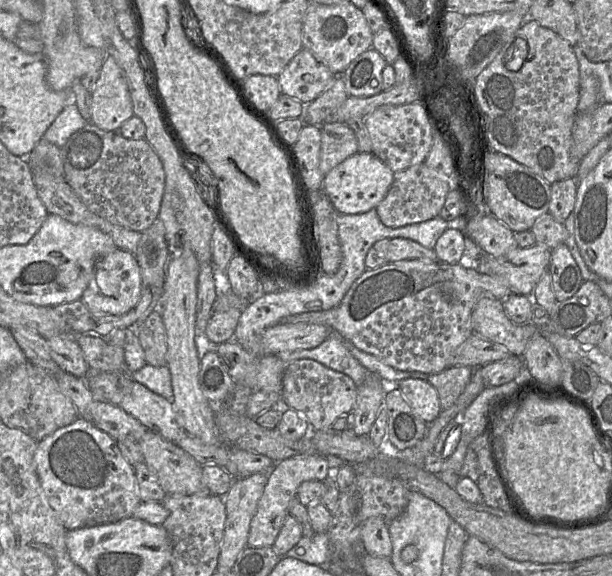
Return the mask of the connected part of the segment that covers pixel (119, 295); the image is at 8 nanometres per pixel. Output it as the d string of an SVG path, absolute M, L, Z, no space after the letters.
M117 248L96 262L90 281L80 299L92 312L121 315L134 309L141 292L141 272L135 255L127 250Z

